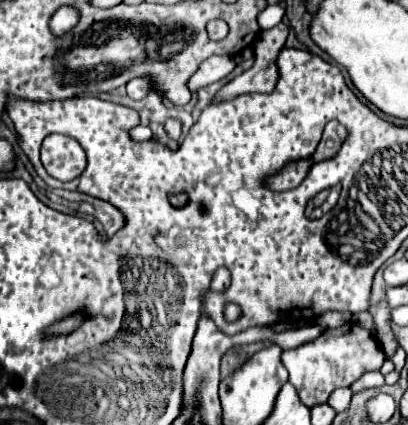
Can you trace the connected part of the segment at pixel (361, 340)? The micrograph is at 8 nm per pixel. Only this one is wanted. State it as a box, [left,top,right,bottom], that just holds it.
[282,323,384,407]

